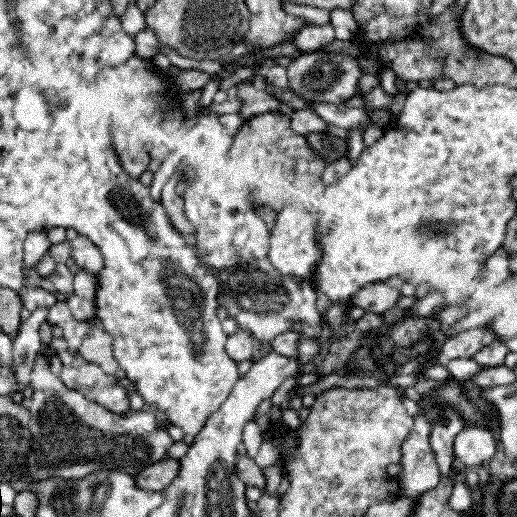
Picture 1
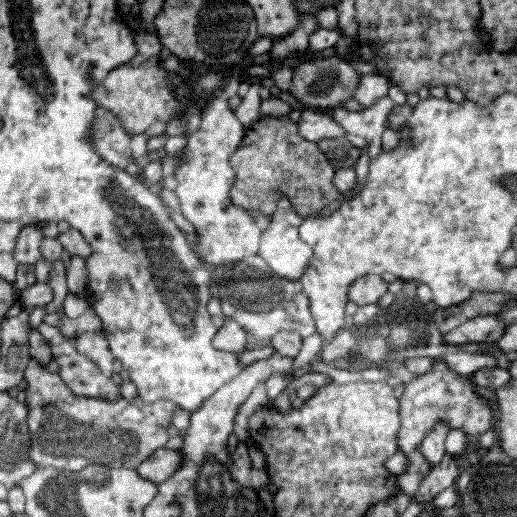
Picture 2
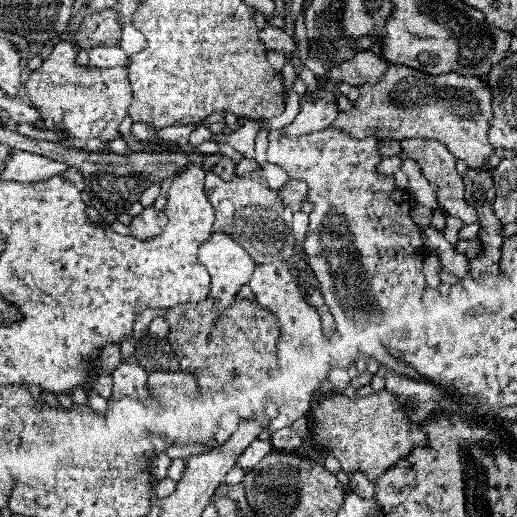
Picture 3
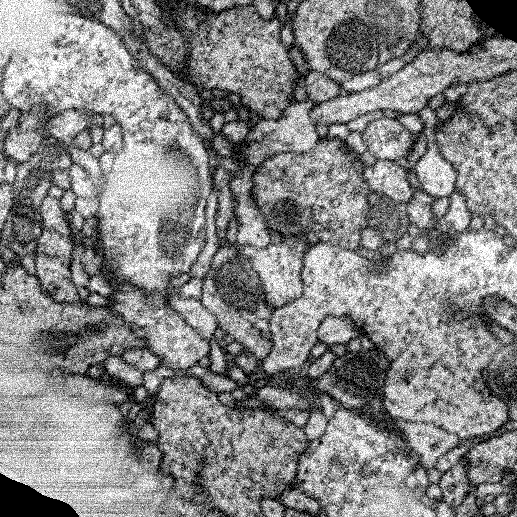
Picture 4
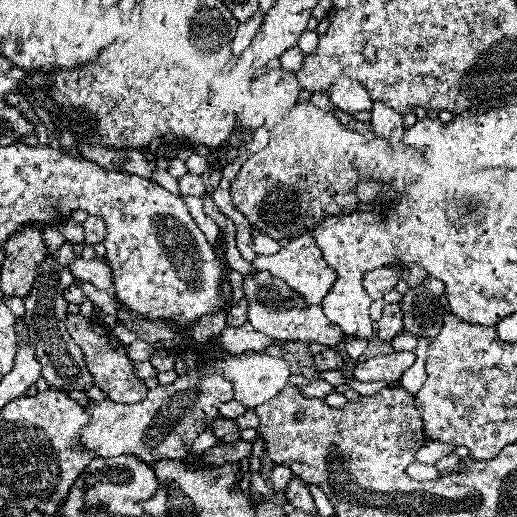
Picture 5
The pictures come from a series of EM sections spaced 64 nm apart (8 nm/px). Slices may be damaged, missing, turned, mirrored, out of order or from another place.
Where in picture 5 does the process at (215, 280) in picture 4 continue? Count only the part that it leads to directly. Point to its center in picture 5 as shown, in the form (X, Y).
(275, 309)

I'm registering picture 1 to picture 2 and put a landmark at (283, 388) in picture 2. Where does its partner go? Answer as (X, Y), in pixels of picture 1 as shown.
(291, 392)

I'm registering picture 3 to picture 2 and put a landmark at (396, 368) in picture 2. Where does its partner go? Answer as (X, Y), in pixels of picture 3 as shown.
(126, 137)

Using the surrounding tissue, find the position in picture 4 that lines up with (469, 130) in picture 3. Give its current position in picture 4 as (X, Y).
(6, 284)

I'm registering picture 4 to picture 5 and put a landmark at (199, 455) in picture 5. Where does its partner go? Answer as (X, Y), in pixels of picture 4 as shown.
(90, 381)

